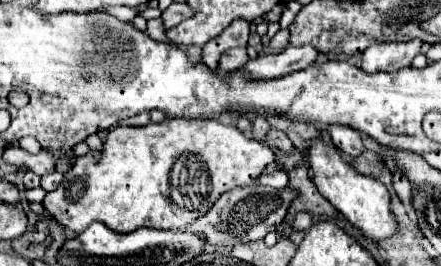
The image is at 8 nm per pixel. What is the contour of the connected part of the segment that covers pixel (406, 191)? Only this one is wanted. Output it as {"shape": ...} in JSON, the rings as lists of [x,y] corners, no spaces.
{"shape":[[[395,168],[393,170],[393,188],[405,206],[412,206],[412,186],[409,180]]]}

